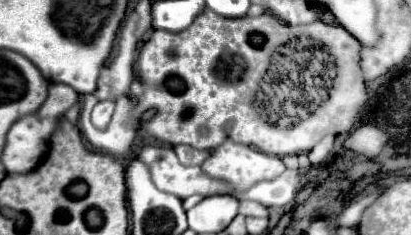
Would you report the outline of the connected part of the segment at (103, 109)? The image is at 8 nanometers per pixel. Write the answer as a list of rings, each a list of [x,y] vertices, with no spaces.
[[[98,101],[92,111],[92,123],[100,129],[106,127],[112,119],[112,113],[114,113],[114,101]]]

